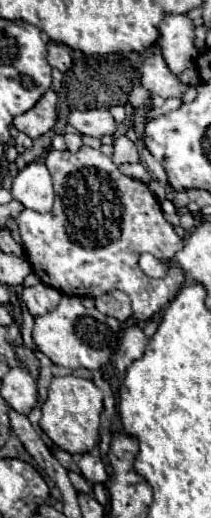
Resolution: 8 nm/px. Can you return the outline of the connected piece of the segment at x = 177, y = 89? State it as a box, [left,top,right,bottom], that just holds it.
[141,53,189,97]

